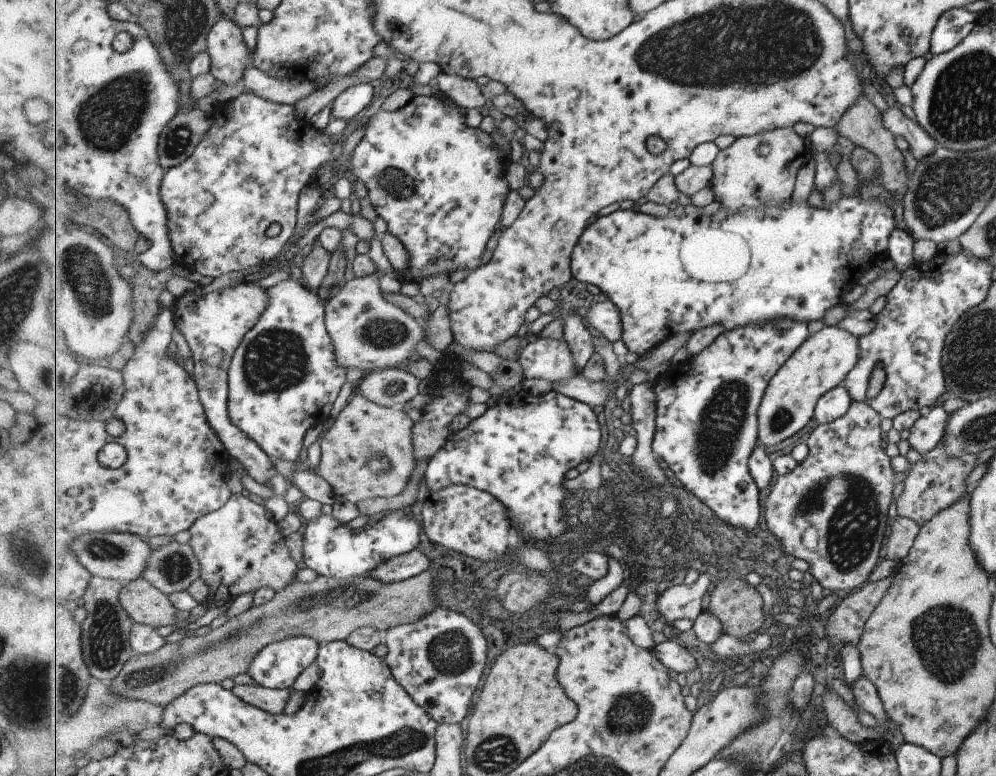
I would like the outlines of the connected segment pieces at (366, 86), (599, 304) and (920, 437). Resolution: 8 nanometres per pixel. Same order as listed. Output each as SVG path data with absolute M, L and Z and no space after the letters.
M362 81L362 84L346 89L333 103L334 120L354 121L354 118L366 111L376 98L376 90L372 81Z
M602 298L592 302L587 317L596 330L602 332L612 342L618 342L624 338L624 318L620 308L610 300Z
M941 405L923 411L910 429L908 438L910 448L919 452L921 456L927 456L930 450L934 450L938 446L948 418L949 414Z

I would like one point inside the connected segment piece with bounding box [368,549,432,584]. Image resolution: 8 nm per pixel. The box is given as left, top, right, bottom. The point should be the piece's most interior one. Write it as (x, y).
(412, 564)

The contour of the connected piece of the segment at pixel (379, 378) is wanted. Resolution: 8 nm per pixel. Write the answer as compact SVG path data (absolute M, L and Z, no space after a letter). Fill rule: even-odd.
M390 368L368 374L363 378L358 391L376 404L400 407L420 394L421 381L404 368Z

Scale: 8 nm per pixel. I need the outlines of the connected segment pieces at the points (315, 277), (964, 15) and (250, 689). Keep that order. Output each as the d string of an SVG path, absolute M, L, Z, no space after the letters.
M319 242L311 248L304 257L303 274L305 275L306 287L312 292L318 292L330 274L330 250Z
M966 7L950 8L938 19L930 41L930 51L939 55L958 46L976 26L976 13Z
M235 685L233 691L242 700L246 700L258 708L264 708L268 712L280 715L286 712L289 705L289 695L281 693L278 689L271 689L262 685Z

